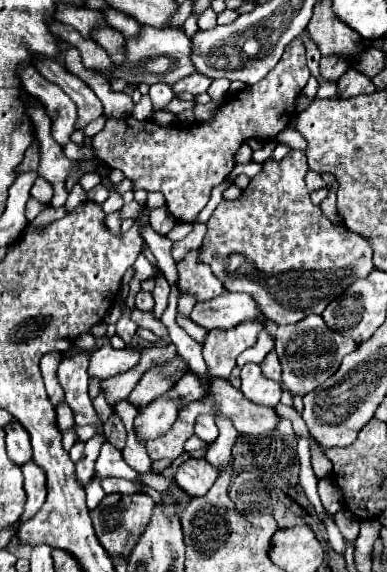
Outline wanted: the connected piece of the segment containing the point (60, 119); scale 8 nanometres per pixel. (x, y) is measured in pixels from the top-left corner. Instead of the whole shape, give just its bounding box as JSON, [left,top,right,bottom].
[19,67,77,145]

